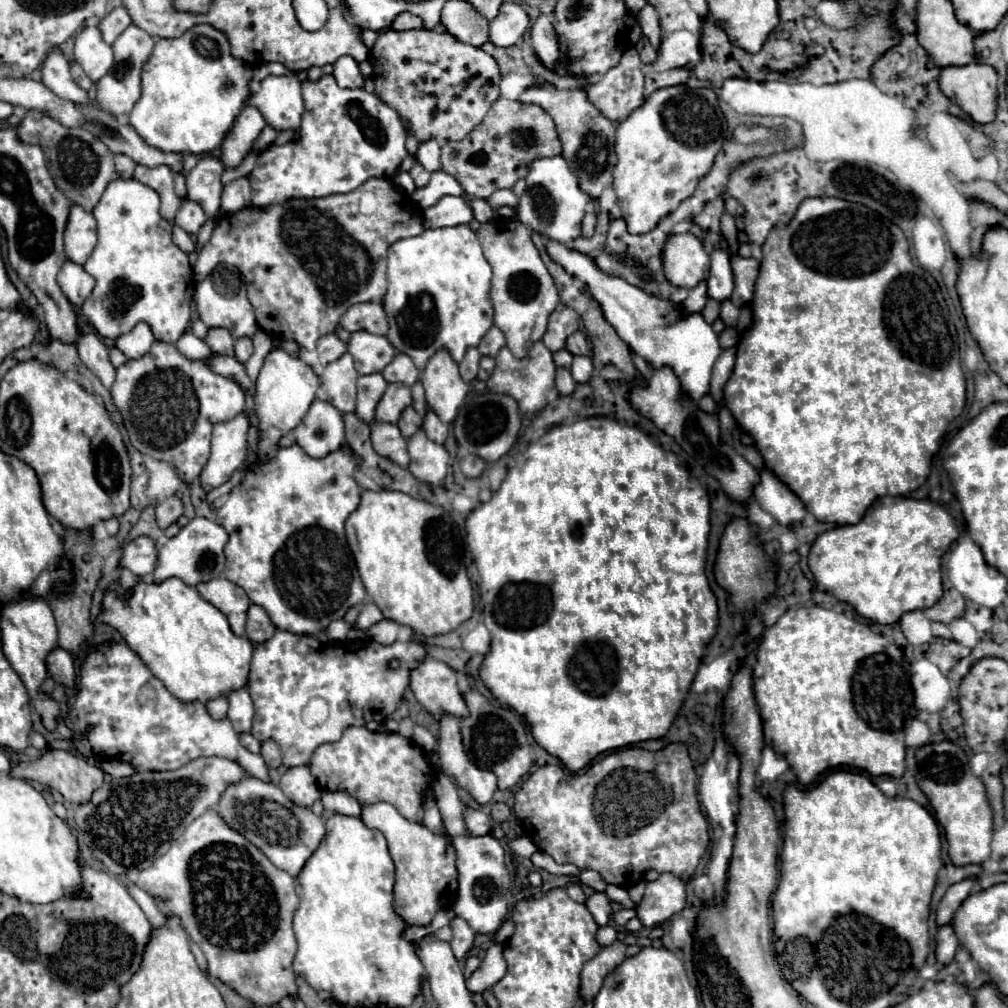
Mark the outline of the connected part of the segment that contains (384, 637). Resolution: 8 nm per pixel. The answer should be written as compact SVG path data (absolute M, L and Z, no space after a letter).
M380 620L376 626L372 626L368 630L368 636L380 644L392 644L396 640L396 634L398 634L398 624L392 622L392 620Z

